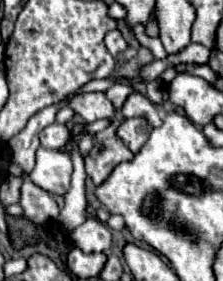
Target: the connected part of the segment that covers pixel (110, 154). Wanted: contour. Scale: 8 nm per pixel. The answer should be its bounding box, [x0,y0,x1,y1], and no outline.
[85,118,133,186]

